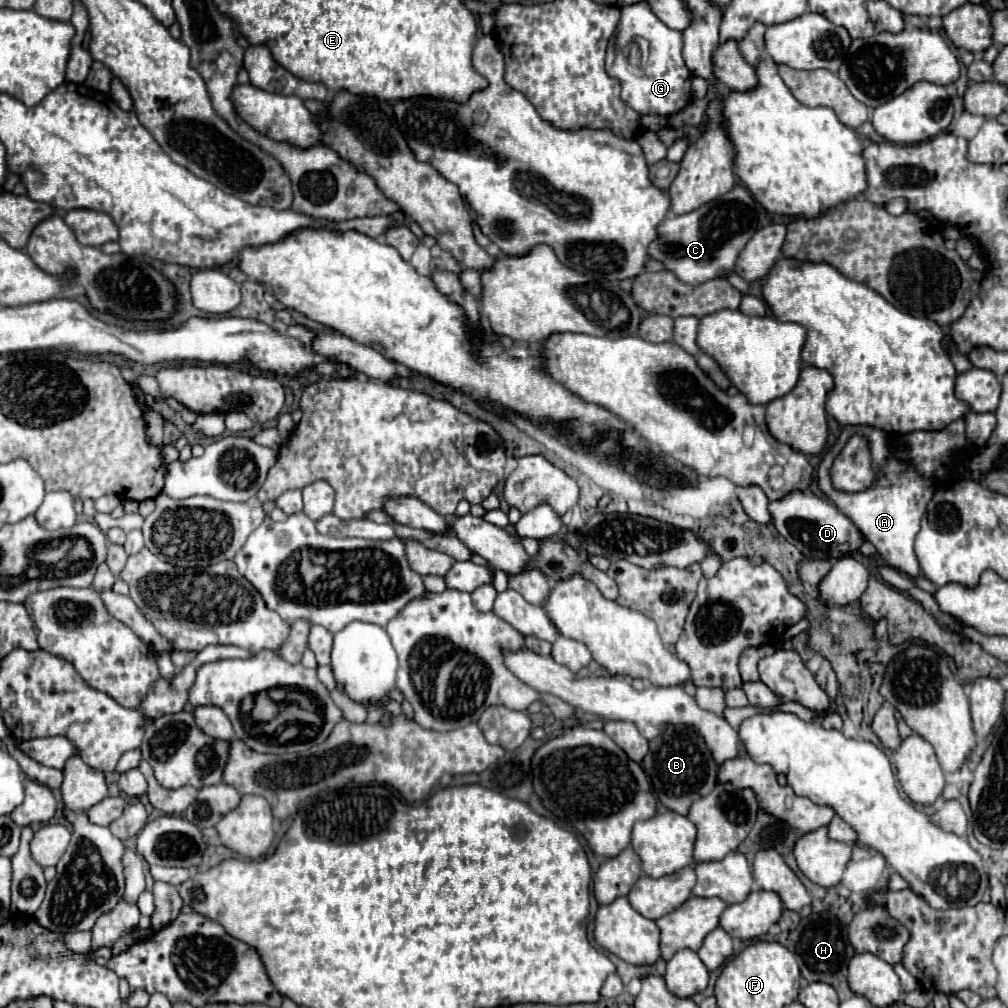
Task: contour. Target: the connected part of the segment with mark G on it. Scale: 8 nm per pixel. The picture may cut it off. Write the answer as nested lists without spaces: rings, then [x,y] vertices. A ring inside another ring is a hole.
[[[646,1],[620,7],[622,17],[614,35],[614,53],[608,57],[606,69],[612,77],[616,77],[622,85],[622,101],[632,107],[638,115],[674,115],[686,107],[692,97],[690,91],[690,71],[686,69],[682,57],[682,33],[666,27],[650,9]],[[642,37],[650,43],[648,59],[642,63],[640,49],[630,45],[630,39]]]

